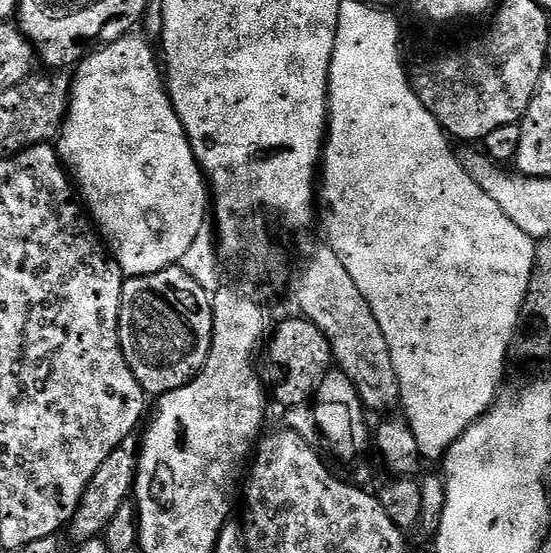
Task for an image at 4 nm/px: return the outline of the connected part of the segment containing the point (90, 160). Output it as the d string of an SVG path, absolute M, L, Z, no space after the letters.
M140 32L124 34L118 40L104 42L101 45L101 50L93 49L75 67L74 81L72 83L72 101L68 103L68 116L64 127L60 129L58 135L60 161L70 171L87 213L90 215L93 223L98 227L99 233L110 243L111 253L114 255L121 270L124 271L125 275L133 278L146 276L154 272L162 272L166 268L180 263L182 256L186 256L186 248L190 248L190 244L194 244L194 236L198 236L198 232L206 224L207 218L204 217L207 214L209 217L210 214L210 190L206 185L206 175L201 170L199 162L196 161L196 157L192 151L192 145L184 131L182 120L178 120L178 112L168 95L166 78L162 73L162 66L158 61L157 51L156 54L152 51L152 46L147 40L149 41Z

